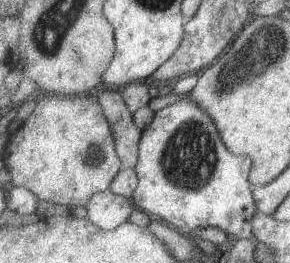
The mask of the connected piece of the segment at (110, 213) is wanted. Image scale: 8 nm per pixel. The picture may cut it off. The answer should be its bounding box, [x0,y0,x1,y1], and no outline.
[85,190,137,231]

